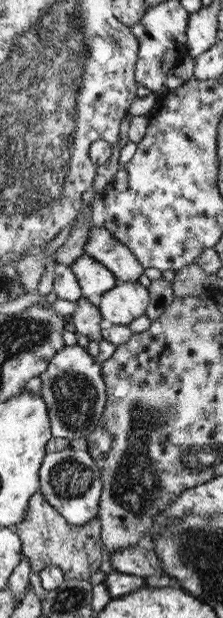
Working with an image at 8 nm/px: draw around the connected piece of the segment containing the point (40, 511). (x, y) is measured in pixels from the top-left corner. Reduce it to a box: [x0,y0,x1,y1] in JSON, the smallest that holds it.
[16,490,104,579]

